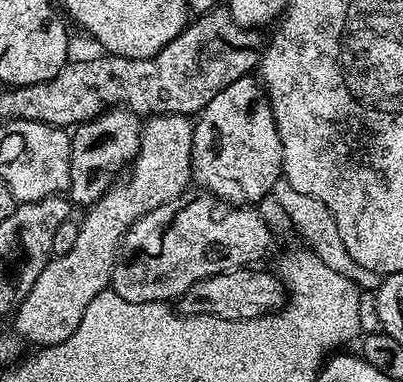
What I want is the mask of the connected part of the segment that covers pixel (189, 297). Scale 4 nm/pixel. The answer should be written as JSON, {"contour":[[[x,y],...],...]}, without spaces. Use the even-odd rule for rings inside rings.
{"contour":[[[241,268],[227,270],[195,282],[179,299],[178,310],[181,314],[213,314],[226,320],[250,320],[271,314],[283,307],[286,301],[284,283],[275,273],[267,274],[264,268]]]}

